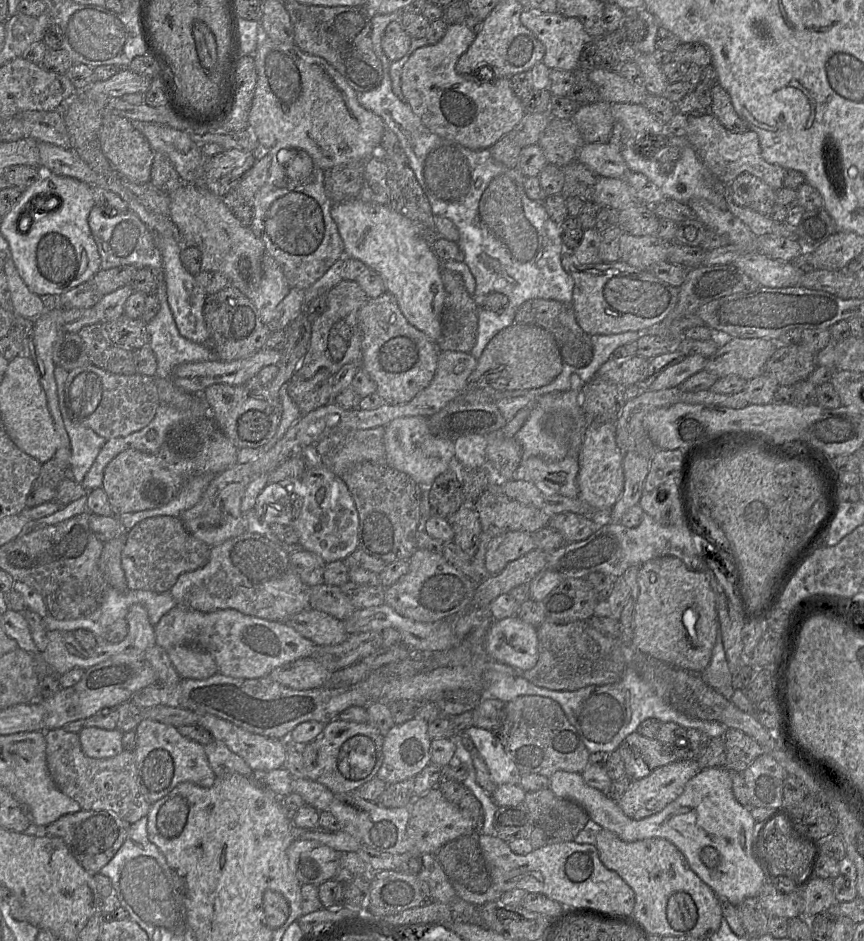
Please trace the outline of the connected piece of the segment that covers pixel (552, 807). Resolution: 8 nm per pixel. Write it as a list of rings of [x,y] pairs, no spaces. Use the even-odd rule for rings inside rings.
[[[549,789],[526,792],[523,803],[532,818],[528,840],[534,849],[545,845],[573,841],[590,820],[587,812],[576,802],[558,797]]]

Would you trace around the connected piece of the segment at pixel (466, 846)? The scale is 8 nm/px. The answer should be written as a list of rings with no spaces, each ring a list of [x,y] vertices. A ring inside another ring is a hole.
[[[475,835],[460,836],[447,842],[436,851],[435,857],[451,883],[458,882],[475,893],[485,893],[491,887],[492,879]]]

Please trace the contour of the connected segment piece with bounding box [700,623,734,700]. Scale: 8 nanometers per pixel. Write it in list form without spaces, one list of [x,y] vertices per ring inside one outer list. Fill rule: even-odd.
[[[720,623],[716,636],[716,643],[712,650],[712,656],[709,665],[701,673],[702,680],[716,692],[730,700],[733,692],[732,674],[726,658]]]

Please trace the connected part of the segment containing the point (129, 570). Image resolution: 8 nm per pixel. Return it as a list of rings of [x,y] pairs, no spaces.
[[[155,517],[127,530],[127,540],[121,553],[121,565],[129,590],[162,593],[170,591],[181,574],[205,566],[209,556],[210,547],[188,532],[179,518]]]

